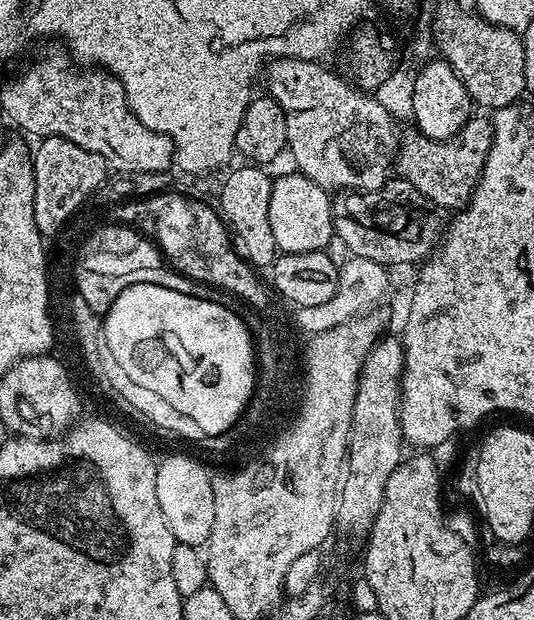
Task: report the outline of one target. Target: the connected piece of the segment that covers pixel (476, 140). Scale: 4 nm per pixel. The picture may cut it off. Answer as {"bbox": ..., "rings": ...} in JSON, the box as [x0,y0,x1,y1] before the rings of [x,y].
{"bbox":[394,114,492,210],"rings":[[[473,114],[453,136],[445,140],[431,140],[422,133],[409,130],[401,135],[398,140],[398,151],[394,156],[394,168],[399,179],[410,182],[414,190],[418,190],[437,209],[451,208],[459,210],[464,207],[460,200],[468,203],[480,174],[484,169],[486,154],[492,145],[492,122],[487,115]]]}

